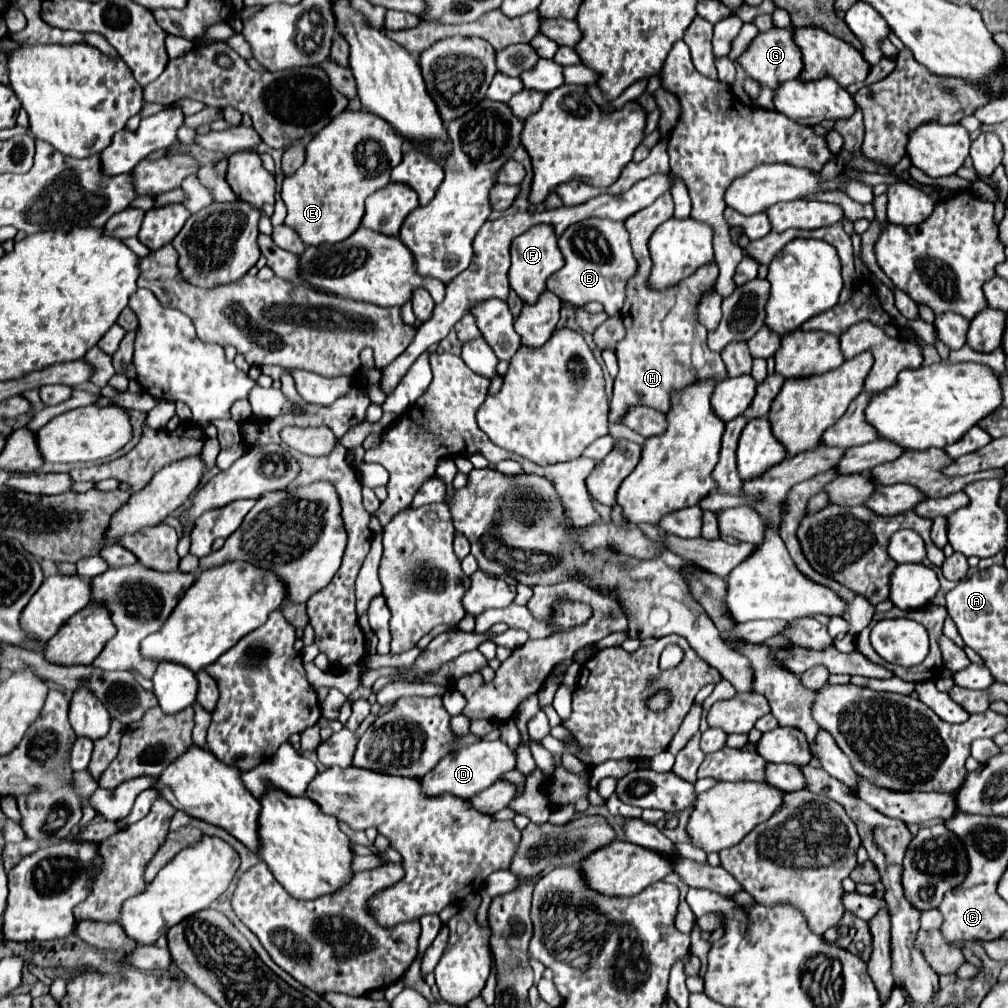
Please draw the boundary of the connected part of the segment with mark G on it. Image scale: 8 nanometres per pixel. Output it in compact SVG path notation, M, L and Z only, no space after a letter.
M773 27L765 33L759 33L751 41L747 51L739 57L739 63L743 65L747 77L751 77L771 89L775 89L775 85L781 85L783 81L797 79L799 73L803 71L803 61L801 61L801 49L793 41L793 27L783 27L783 29Z

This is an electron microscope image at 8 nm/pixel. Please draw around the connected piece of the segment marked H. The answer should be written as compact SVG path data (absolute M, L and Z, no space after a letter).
M669 193L661 195L653 205L641 209L625 221L625 229L631 235L631 247L635 259L639 261L639 273L627 283L627 299L621 309L621 319L627 329L625 339L619 341L617 359L619 373L615 377L609 423L621 423L621 417L637 405L653 407L661 413L671 409L671 393L681 391L697 381L713 379L715 383L727 377L725 363L721 355L709 351L707 347L707 329L699 325L695 317L695 305L699 297L711 287L711 281L717 279L717 265L701 267L693 273L693 283L677 283L663 291L655 291L647 285L651 273L651 255L649 255L649 237L653 231L674 214L674 203Z

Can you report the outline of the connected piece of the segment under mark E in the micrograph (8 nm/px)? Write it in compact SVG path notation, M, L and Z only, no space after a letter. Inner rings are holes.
M343 111L325 125L307 145L307 161L283 181L281 197L287 207L285 225L291 227L305 245L339 243L353 235L365 215L363 201L389 183L391 169L399 165L403 141L387 121L373 113ZM371 141L371 147L365 147ZM365 159L365 167L361 165Z

